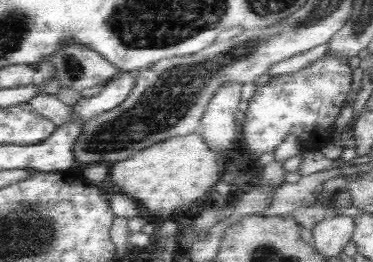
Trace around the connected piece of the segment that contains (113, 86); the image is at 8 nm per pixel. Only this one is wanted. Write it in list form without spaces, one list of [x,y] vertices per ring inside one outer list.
[[[122,72],[104,85],[104,88],[97,95],[78,101],[72,108],[76,108],[84,118],[112,109],[128,97],[134,82],[133,73]]]

